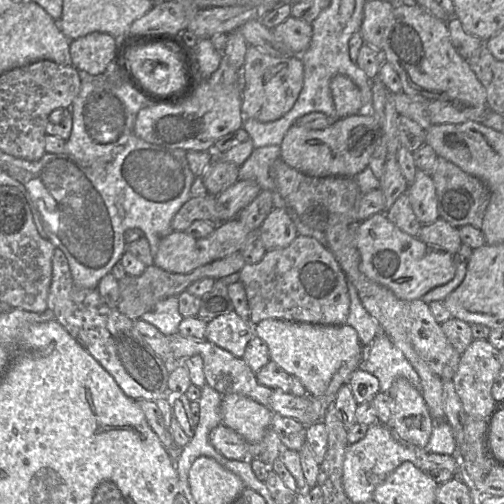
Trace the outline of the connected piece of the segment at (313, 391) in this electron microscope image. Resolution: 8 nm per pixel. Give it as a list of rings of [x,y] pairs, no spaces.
[[[279,319],[263,320],[254,326],[254,335],[263,340],[270,360],[296,377],[312,396],[323,395],[339,368],[353,358],[365,358],[365,347],[356,330],[347,325],[316,325]]]

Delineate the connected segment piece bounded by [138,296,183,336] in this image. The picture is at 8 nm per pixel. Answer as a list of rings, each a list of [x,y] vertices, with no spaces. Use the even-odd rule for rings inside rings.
[[[170,296],[157,302],[150,311],[144,313],[140,319],[155,326],[166,336],[178,332],[183,317],[178,308],[178,296]]]

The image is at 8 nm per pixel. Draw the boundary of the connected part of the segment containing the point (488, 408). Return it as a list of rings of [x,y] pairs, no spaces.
[[[473,340],[461,355],[457,371],[452,378],[455,391],[466,415],[484,420],[489,417],[497,402],[492,397],[491,389],[501,371],[499,350],[495,349],[487,340]]]

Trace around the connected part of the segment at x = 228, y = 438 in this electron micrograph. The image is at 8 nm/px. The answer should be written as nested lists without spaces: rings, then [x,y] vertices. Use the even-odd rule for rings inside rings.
[[[222,424],[211,430],[209,441],[221,455],[230,460],[252,461],[259,459],[263,452],[263,440],[257,444],[249,443]]]

